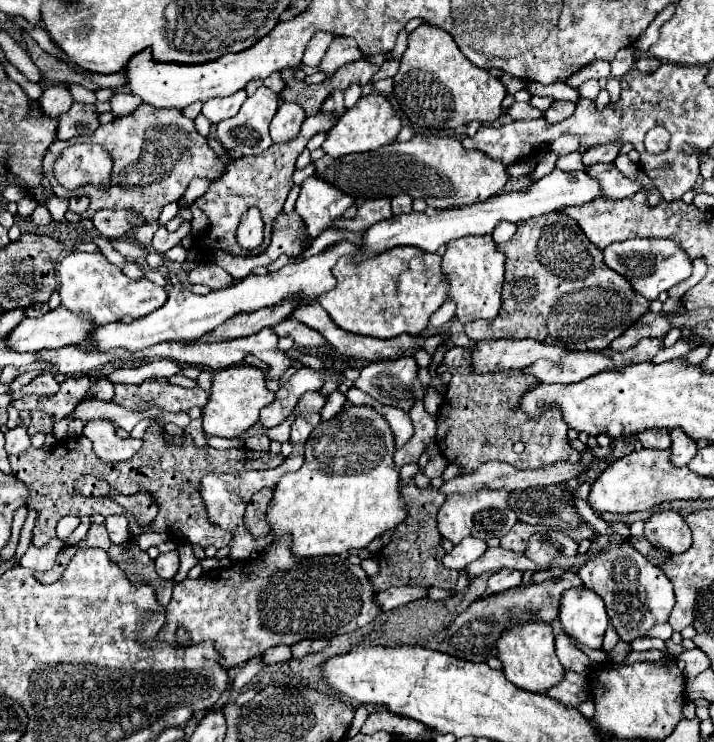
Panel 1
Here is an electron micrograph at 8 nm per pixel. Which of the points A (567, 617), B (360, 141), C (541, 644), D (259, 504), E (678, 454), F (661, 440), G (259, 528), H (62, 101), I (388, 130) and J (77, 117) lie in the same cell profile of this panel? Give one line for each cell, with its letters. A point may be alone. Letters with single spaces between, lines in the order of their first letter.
A
B I
C
D G
E
F
H
J

